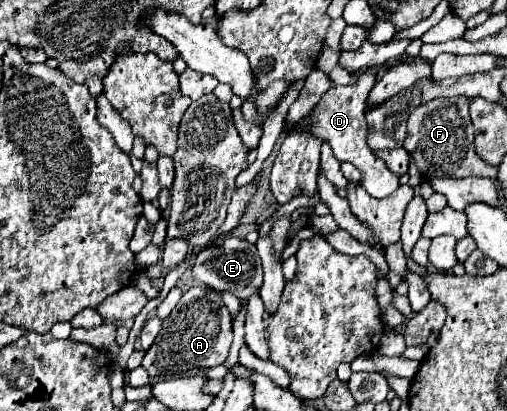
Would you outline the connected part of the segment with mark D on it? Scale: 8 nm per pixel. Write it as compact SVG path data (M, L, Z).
M364 73L352 85L346 85L346 87L334 85L334 87L330 87L320 97L320 101L314 105L314 109L300 123L284 123L284 131L290 133L294 129L304 129L304 131L310 131L320 141L326 141L332 147L338 161L348 161L348 163L352 163L354 167L358 167L362 171L362 175L364 175L362 187L370 195L380 199L380 197L386 197L392 191L396 191L400 187L400 183L398 183L398 175L394 175L386 167L386 163L380 157L376 157L372 153L372 149L366 145L368 127L366 127L366 117L364 117L364 101L366 101L370 89L374 87L374 83L376 83L376 75Z

